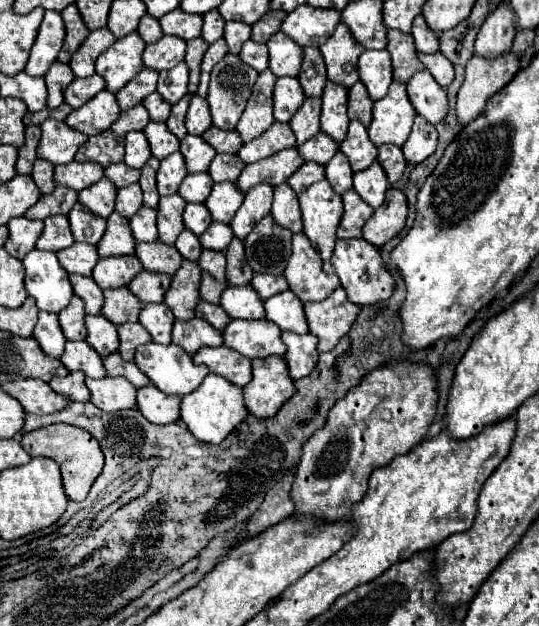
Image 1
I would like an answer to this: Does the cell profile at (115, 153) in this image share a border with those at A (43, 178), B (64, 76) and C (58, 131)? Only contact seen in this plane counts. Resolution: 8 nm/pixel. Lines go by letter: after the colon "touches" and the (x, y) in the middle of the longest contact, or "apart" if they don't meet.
A: apart
B: apart
C: touches (80, 147)

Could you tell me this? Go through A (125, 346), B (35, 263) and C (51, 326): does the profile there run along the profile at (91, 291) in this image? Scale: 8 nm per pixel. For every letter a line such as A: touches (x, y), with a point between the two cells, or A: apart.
A: apart
B: touches (70, 284)
C: apart

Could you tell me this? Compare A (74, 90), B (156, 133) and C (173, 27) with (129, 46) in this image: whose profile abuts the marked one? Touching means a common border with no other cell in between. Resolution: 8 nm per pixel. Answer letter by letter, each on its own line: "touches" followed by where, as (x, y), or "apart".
A: touches (102, 78)
B: apart
C: apart

